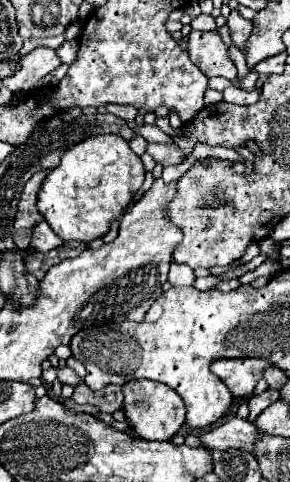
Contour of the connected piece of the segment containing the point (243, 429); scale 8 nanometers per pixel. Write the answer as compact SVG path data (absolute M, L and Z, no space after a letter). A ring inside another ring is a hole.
M231 416L225 422L209 426L205 432L199 434L199 440L203 442L205 448L221 448L221 450L237 448L243 452L253 452L255 436L257 436L255 424L239 416Z

